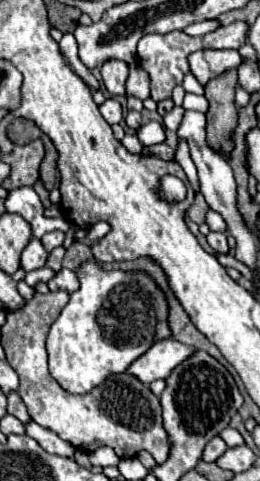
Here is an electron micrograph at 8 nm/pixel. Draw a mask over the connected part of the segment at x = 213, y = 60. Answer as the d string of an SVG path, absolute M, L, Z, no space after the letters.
M197 50L189 54L189 70L199 80L199 84L207 84L211 78L223 74L229 68L237 68L241 64L241 56L237 50Z

